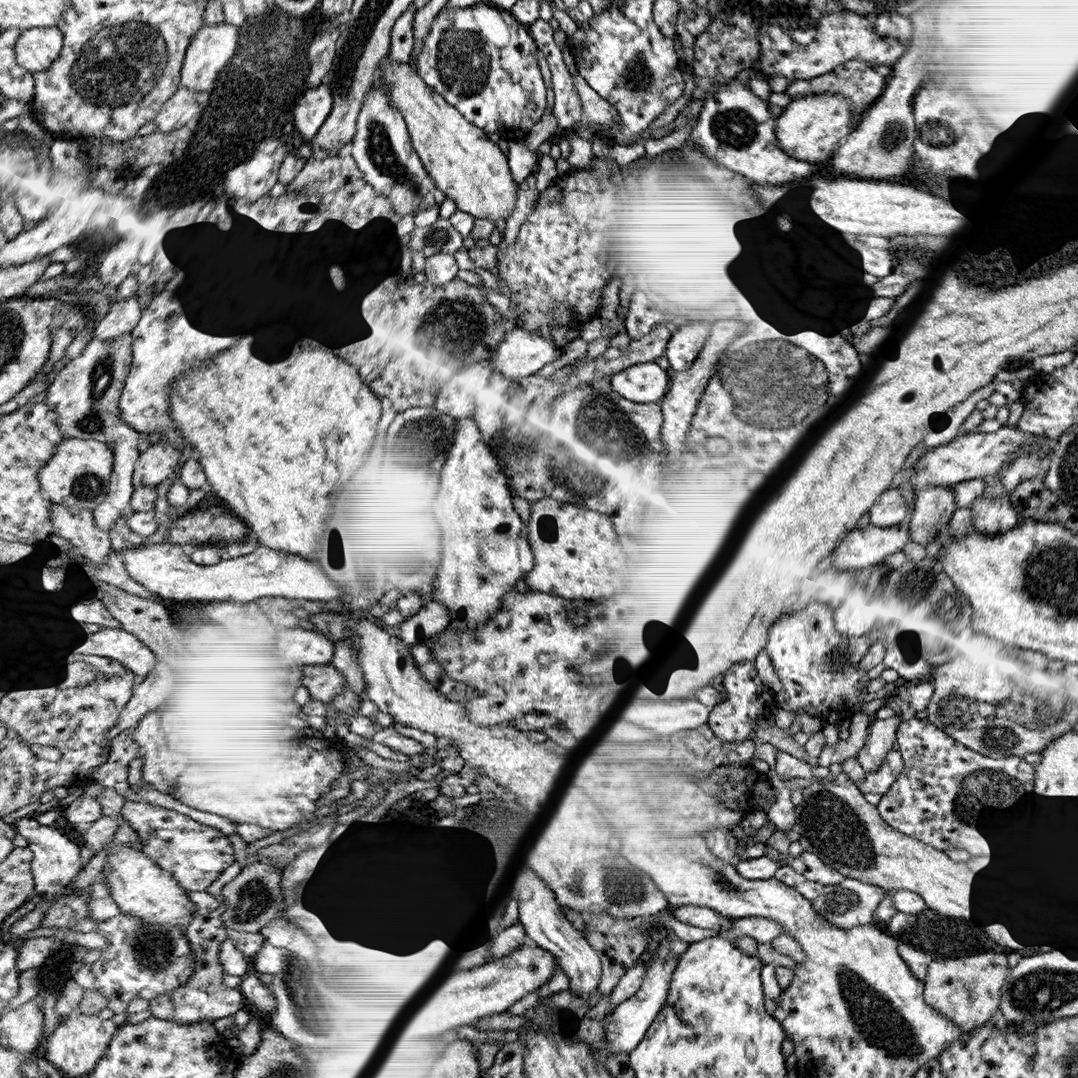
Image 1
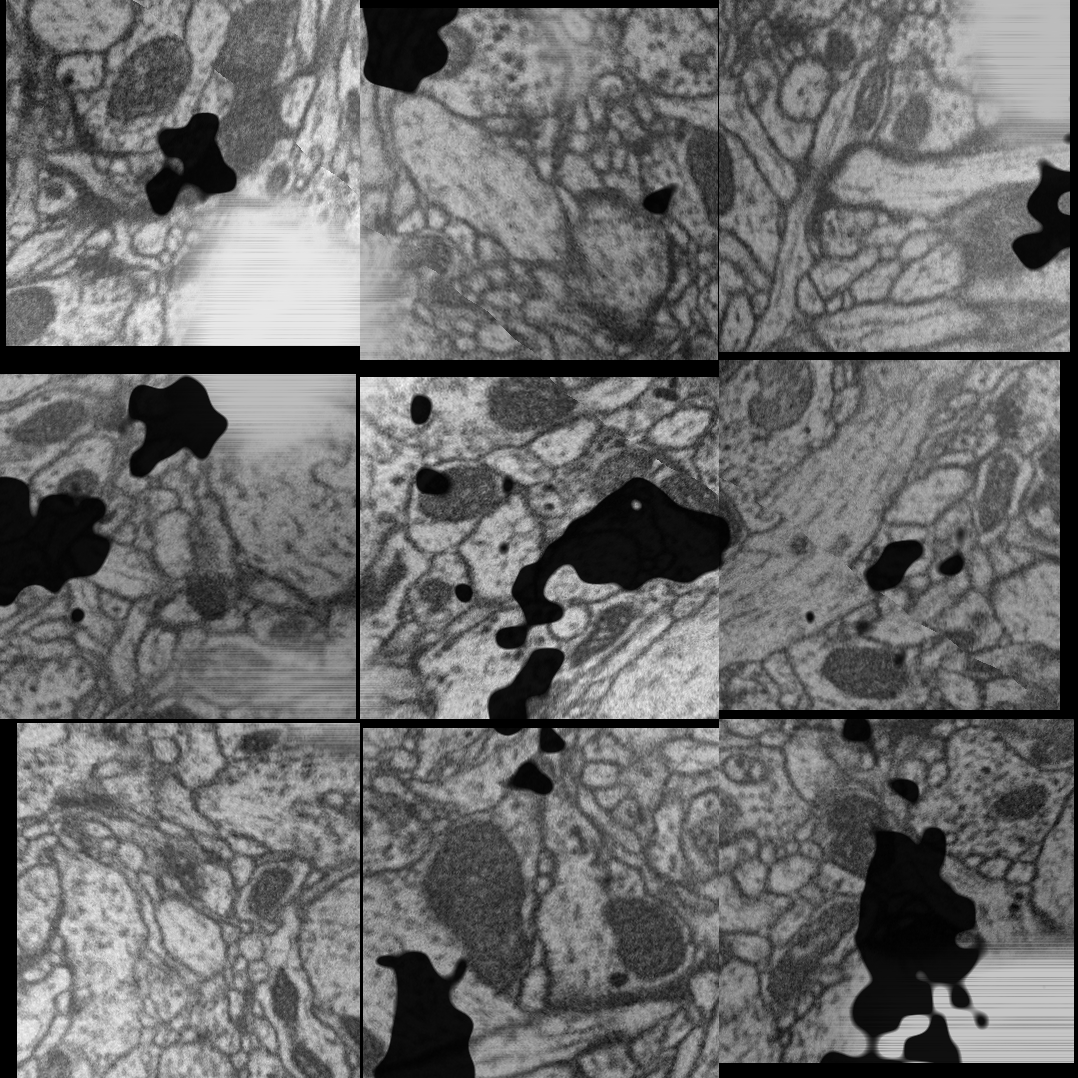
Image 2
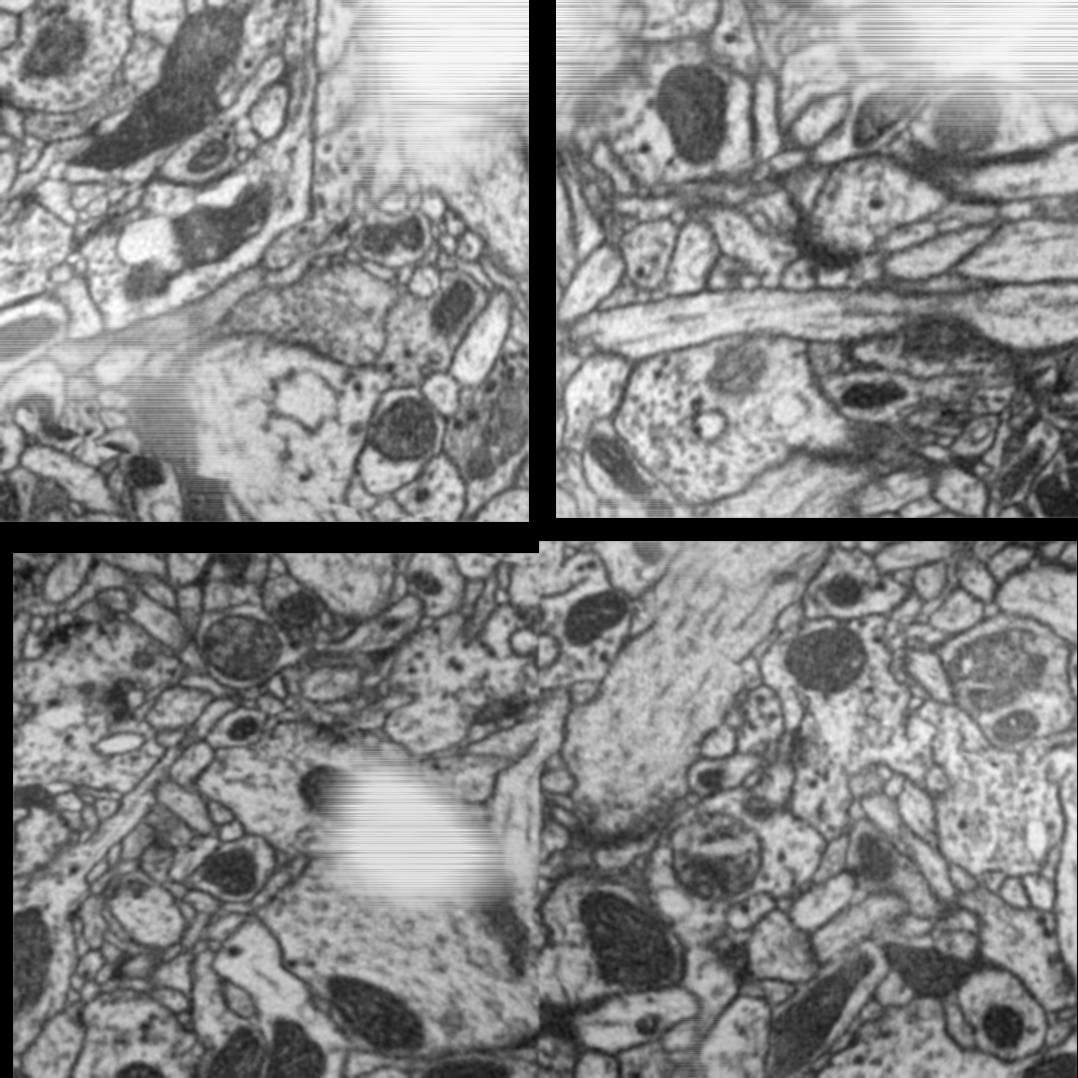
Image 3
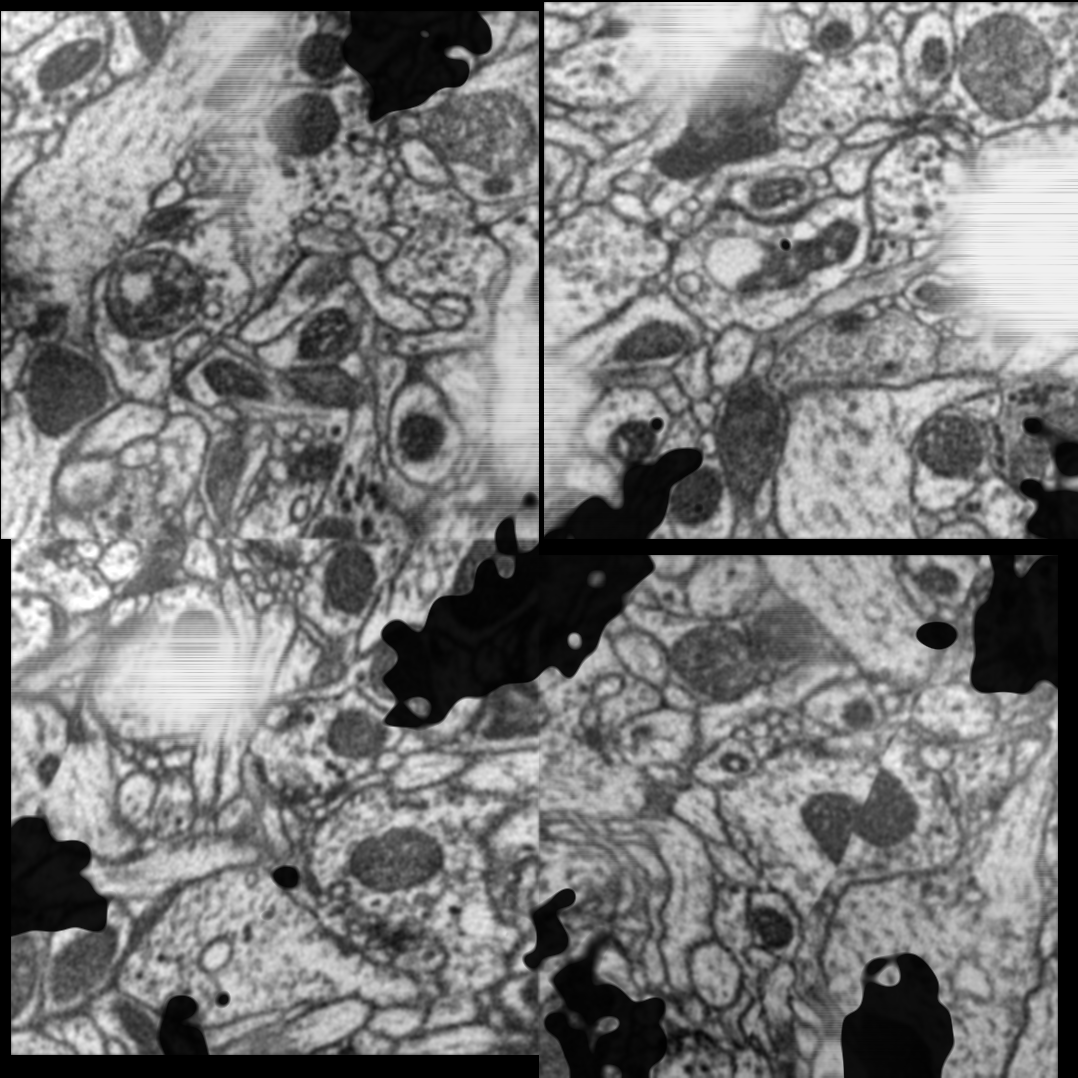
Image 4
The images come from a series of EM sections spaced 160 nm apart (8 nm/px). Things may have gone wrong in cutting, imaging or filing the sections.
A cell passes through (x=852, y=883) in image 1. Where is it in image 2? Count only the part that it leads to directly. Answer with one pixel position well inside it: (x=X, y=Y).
(x=836, y=927)

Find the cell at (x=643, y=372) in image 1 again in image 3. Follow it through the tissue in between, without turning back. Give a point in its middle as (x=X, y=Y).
(x=599, y=386)

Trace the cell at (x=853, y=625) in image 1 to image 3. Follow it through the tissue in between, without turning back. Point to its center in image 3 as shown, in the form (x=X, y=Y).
(x=847, y=589)

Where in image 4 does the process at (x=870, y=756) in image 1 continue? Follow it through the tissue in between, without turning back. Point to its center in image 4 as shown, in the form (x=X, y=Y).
(x=397, y=310)

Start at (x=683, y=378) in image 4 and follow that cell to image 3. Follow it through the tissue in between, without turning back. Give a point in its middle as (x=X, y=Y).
(x=86, y=323)

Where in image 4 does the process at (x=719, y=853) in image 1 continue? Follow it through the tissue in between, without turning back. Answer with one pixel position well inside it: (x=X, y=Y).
(x=221, y=378)

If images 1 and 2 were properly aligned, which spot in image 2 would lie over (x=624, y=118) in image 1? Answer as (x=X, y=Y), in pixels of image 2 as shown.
(x=670, y=95)

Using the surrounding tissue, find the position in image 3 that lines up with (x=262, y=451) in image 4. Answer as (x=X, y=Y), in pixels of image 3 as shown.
(x=827, y=1033)

